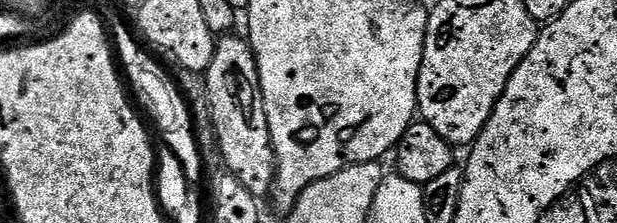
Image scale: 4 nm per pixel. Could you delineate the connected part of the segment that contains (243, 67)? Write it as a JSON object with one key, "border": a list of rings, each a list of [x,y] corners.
{"border":[[[222,35],[217,38],[214,58],[205,71],[211,119],[218,138],[225,168],[259,199],[273,190],[278,175],[278,159],[270,138],[268,115],[260,87],[256,55],[245,36]]]}

